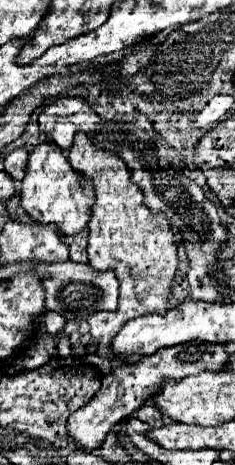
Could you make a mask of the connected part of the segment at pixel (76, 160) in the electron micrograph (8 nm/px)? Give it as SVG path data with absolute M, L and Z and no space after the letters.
M79 131L75 135L73 147L69 149L69 163L73 169L79 171L79 175L83 175L87 181L93 183L93 191L97 197L97 205L93 207L93 219L89 221L89 247L87 247L89 265L97 273L111 269L115 273L115 277L119 277L119 307L117 307L117 311L97 312L87 317L87 323L91 325L91 343L97 345L95 353L99 357L115 361L115 357L111 357L111 347L109 347L111 337L115 337L115 333L119 333L119 329L129 319L135 319L135 317L141 317L147 313L167 313L167 303L169 303L173 287L175 287L177 243L175 243L175 235L173 235L165 215L163 213L153 215L143 205L143 193L139 191L137 185L131 183L129 169L115 153L95 149L95 145L89 141L89 137Z

